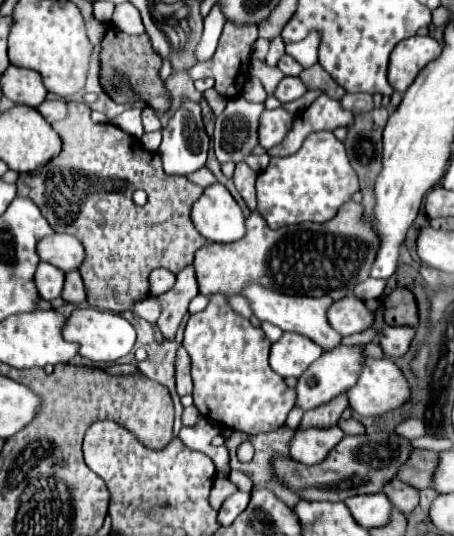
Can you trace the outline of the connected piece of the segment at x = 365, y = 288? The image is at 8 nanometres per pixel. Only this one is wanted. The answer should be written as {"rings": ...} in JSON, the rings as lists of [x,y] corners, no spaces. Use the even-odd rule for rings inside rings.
{"rings":[[[369,277],[367,281],[359,283],[359,285],[355,287],[355,291],[353,291],[353,293],[355,293],[359,299],[367,301],[367,299],[381,297],[383,289],[385,289],[385,281],[383,281],[383,279],[371,279],[371,277]]]}

